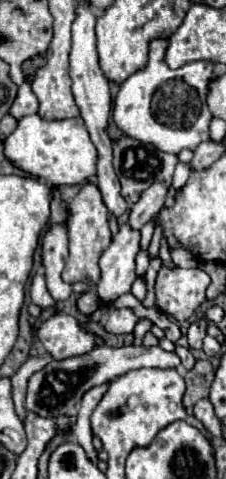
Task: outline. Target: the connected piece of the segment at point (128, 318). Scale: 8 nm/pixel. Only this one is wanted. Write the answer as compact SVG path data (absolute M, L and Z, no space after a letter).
M120 308L120 310L110 310L108 322L106 322L106 332L112 334L128 334L134 330L138 322L138 316L134 314L132 308Z

